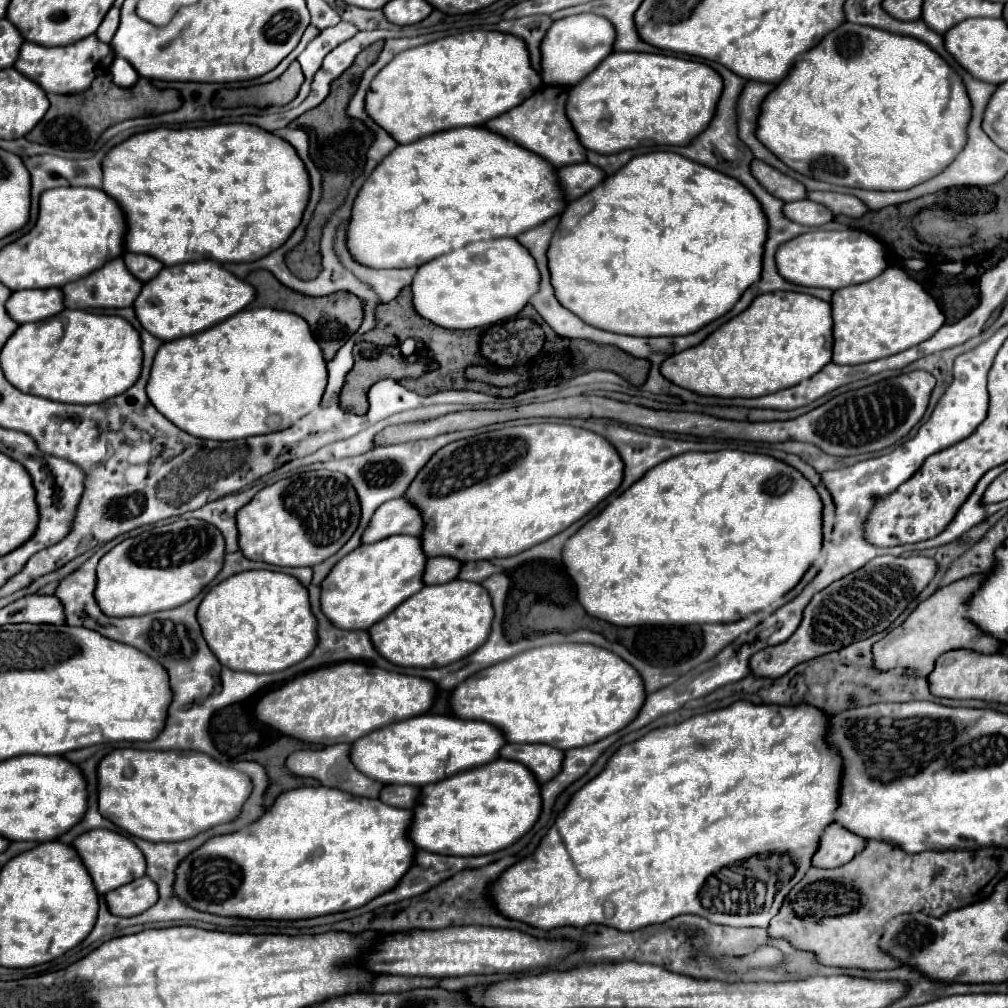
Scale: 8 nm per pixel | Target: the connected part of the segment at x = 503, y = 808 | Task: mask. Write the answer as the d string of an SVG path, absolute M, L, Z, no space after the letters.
M496 759L480 769L470 769L456 773L444 781L432 783L422 787L420 801L414 809L414 823L410 829L410 839L416 843L418 849L426 849L440 855L486 855L496 853L500 849L510 847L520 837L524 837L538 821L542 811L542 797L540 797L540 783L536 781L534 773L524 769L518 761L510 759Z

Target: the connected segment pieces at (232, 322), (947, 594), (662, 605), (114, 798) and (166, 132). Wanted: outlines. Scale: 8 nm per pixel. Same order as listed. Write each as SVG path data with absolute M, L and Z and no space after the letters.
M258 307L258 309L244 309L242 313L236 313L236 315L228 317L226 321L222 321L222 323L218 323L198 335L190 335L190 337L182 337L182 339L164 343L154 357L154 365L152 365L152 373L150 373L146 389L148 389L148 397L150 397L152 405L156 405L156 409L160 409L160 413L164 413L164 417L168 417L172 423L176 423L186 433L200 437L200 439L234 441L234 439L246 439L252 435L266 435L266 433L274 433L274 431L282 431L282 429L290 427L292 423L296 423L304 415L312 413L320 405L322 395L326 391L326 385L328 385L326 359L322 355L318 341L312 337L310 325L296 313L280 311L280 309L272 309L272 307Z
M988 573L970 575L960 581L954 581L942 589L938 589L932 597L922 601L912 615L896 629L892 629L882 641L874 645L874 665L882 671L892 667L912 667L916 675L930 675L936 659L950 649L972 649L980 653L998 653L1000 641L982 631L976 623L972 623L964 615L964 607L970 597L974 597L976 589L986 581Z
M724 449L714 453L684 453L674 459L650 469L642 481L626 489L622 495L612 499L606 509L588 521L576 535L572 535L564 547L562 561L568 575L576 581L578 601L588 615L604 619L612 625L634 627L634 625L694 625L694 623L728 623L740 621L756 611L764 611L776 599L786 595L798 585L810 565L818 559L822 551L822 499L814 485L792 465L762 453L746 453L740 449Z
M114 749L98 765L100 813L134 837L176 843L234 821L252 793L246 773L198 751Z
M248 123L144 131L110 149L102 167L104 193L116 199L128 221L126 251L152 255L164 265L200 259L258 261L288 241L302 223L310 199L310 175L296 149L282 137Z

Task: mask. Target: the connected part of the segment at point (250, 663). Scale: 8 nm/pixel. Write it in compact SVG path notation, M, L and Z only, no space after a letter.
M244 571L228 577L214 589L210 589L198 609L200 627L212 653L216 653L222 665L234 671L248 673L276 673L304 661L318 645L316 617L308 601L308 589L292 575L278 571Z

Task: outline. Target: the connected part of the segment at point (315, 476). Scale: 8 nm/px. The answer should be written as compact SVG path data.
M306 471L264 487L236 513L240 551L246 559L278 567L314 567L354 535L360 523L360 499L350 479L336 471Z

